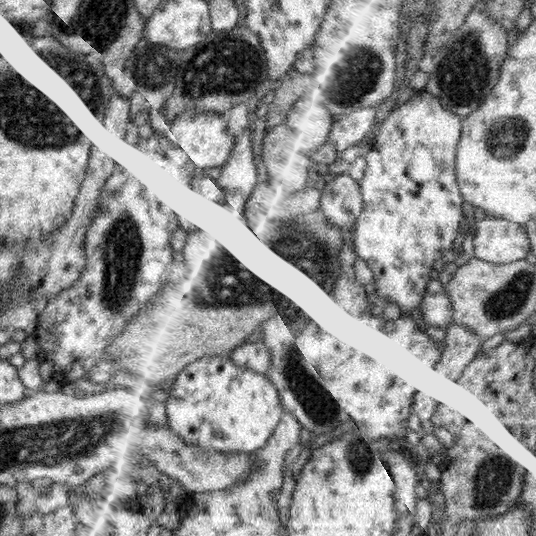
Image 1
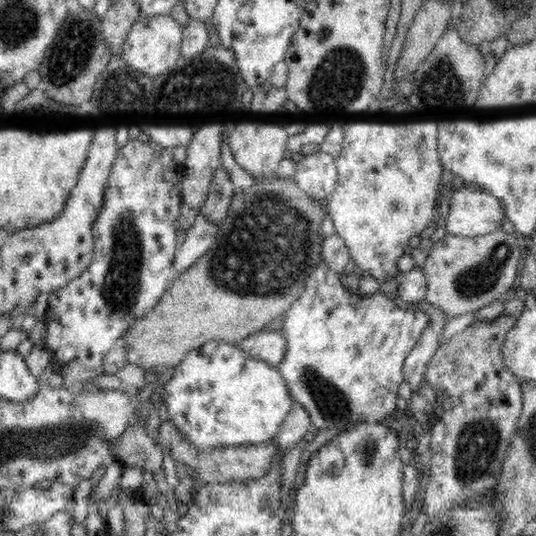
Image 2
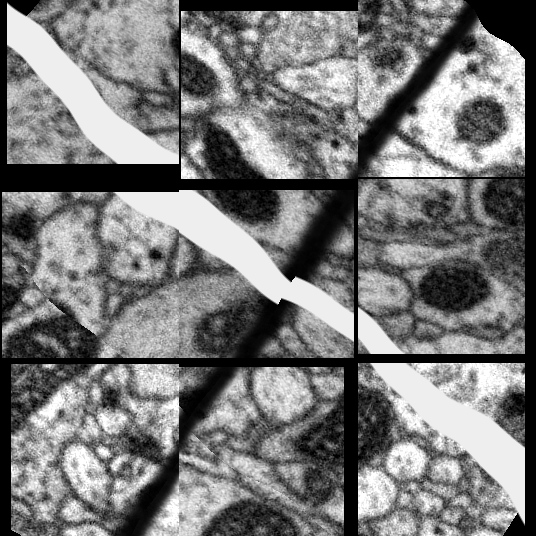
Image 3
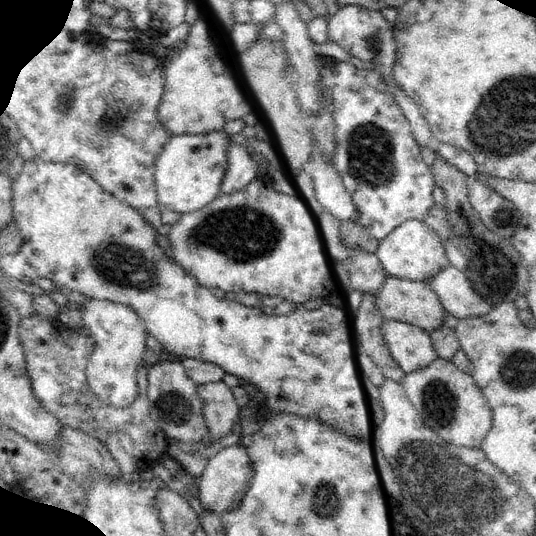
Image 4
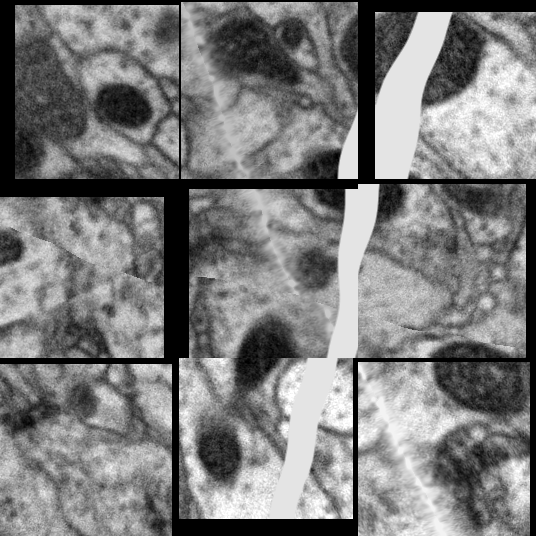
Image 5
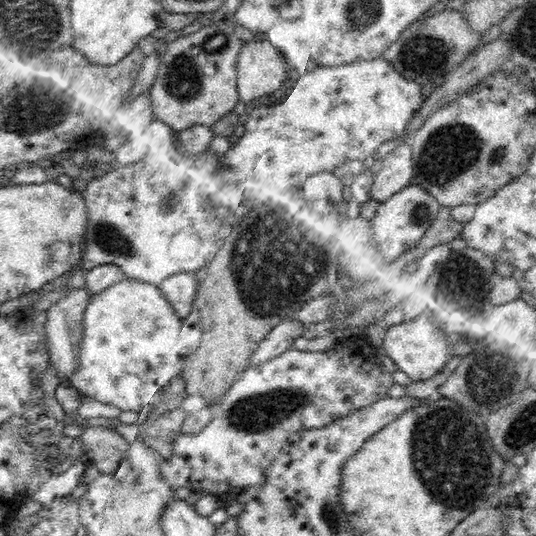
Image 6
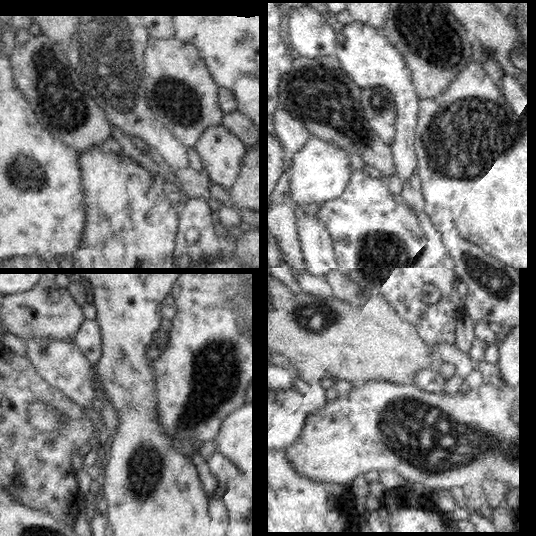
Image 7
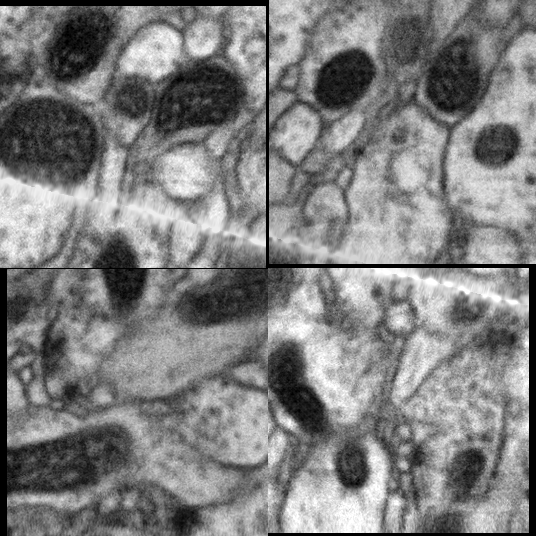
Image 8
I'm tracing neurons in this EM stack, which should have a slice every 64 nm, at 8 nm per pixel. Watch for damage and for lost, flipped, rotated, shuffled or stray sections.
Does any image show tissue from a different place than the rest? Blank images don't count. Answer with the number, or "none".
none

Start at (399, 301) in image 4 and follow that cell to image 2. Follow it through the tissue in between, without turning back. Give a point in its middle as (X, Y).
(257, 147)

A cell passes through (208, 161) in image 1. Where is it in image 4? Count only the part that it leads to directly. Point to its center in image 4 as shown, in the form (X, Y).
(414, 249)

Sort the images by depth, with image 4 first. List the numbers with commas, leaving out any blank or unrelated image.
4, 5, 7, 3, 8, 1, 2, 6

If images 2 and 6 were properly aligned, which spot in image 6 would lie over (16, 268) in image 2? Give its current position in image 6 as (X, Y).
(297, 511)

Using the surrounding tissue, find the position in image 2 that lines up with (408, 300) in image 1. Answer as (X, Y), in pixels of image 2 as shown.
(384, 279)

